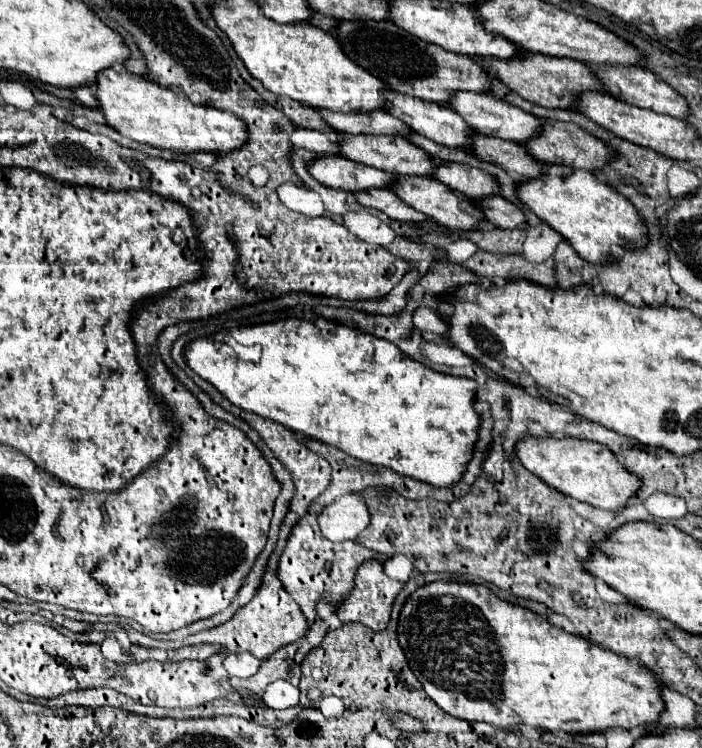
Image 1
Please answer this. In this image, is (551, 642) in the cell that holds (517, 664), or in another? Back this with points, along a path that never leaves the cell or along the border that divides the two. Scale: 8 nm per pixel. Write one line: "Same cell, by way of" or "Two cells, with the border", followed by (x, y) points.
Same cell, by way of (534, 655)

